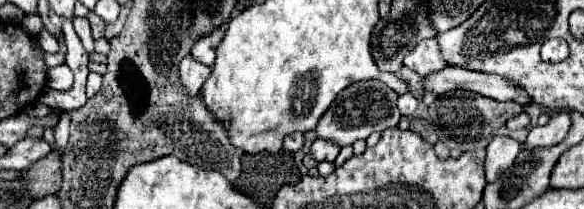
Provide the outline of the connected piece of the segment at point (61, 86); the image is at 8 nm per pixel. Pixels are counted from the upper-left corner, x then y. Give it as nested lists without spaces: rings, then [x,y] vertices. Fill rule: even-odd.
[[[57,65],[57,67],[49,69],[47,87],[55,89],[55,91],[69,91],[71,83],[73,83],[73,77],[69,75],[69,67],[67,65]]]

